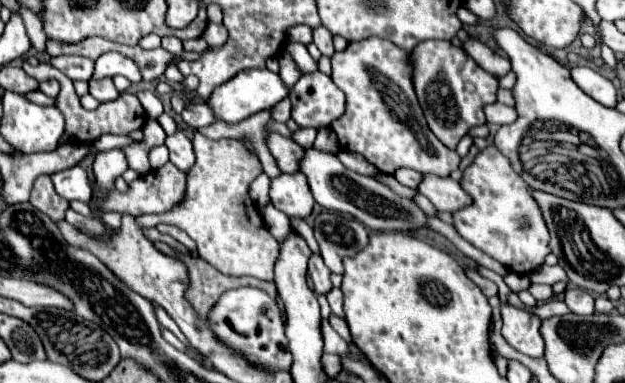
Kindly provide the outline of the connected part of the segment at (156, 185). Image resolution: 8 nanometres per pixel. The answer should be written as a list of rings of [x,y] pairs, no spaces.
[[[167,163],[161,169],[151,169],[149,173],[137,177],[129,183],[129,189],[125,193],[117,189],[109,189],[103,199],[99,201],[101,211],[117,211],[117,213],[129,213],[129,215],[145,215],[145,213],[165,213],[173,205],[177,205],[185,195],[185,173],[179,171],[175,165]]]

